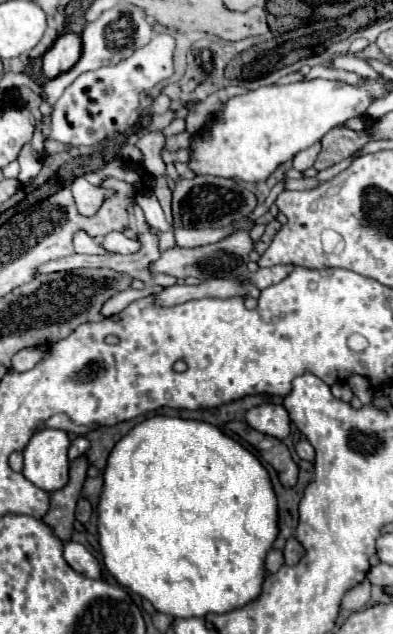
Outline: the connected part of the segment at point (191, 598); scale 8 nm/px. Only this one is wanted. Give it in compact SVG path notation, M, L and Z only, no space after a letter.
M153 416L149 420L139 422L115 444L115 448L111 450L107 458L107 466L103 472L103 490L101 490L97 512L99 512L99 522L97 522L99 544L101 544L105 568L115 576L115 580L121 586L147 598L155 606L157 612L169 614L173 618L225 614L225 612L243 608L261 596L261 586L265 580L265 556L279 534L277 496L275 496L269 472L261 464L261 460L251 450L241 446L237 440L233 440L223 430L219 430L217 426L203 420L185 420L177 416Z

